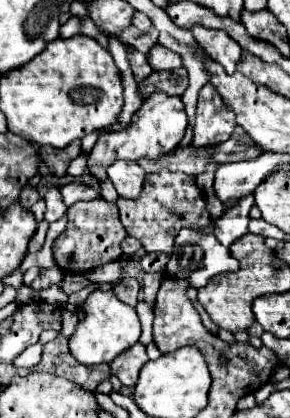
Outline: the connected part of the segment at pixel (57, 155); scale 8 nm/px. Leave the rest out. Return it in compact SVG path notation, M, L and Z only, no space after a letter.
M73 140L65 150L57 150L53 146L41 146L39 158L49 166L49 172L53 176L65 176L65 170L73 158L77 158L81 152L81 140Z

